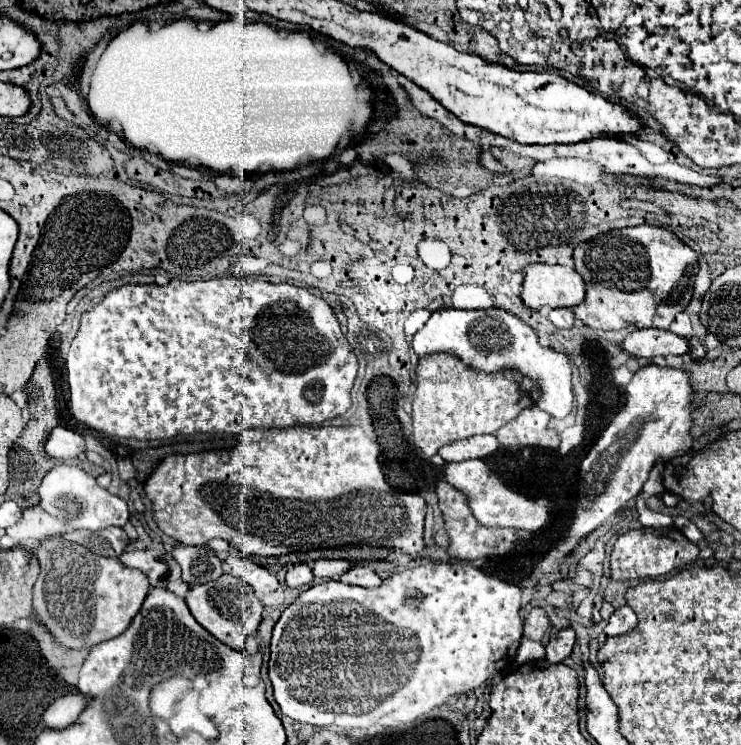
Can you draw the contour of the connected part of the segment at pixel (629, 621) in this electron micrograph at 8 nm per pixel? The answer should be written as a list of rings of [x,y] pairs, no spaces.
[[[626,605],[626,607],[620,607],[620,609],[616,609],[616,611],[610,615],[610,619],[608,619],[608,625],[604,627],[604,633],[606,633],[608,637],[622,635],[622,633],[628,633],[628,631],[632,631],[632,629],[636,627],[636,623],[638,623],[638,619],[636,619],[634,611],[632,611],[632,609]]]

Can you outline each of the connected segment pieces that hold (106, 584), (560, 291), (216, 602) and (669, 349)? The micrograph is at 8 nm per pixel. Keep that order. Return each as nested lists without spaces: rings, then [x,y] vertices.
[[[46,539],[38,545],[36,557],[42,565],[40,577],[34,585],[34,611],[32,617],[42,623],[56,645],[66,649],[82,649],[82,647],[94,647],[102,641],[114,639],[126,631],[134,615],[140,611],[146,595],[148,595],[148,579],[142,571],[122,567],[118,559],[114,557],[100,557],[86,547],[64,541],[64,539]]]
[[[534,263],[524,269],[520,299],[532,309],[574,307],[584,295],[584,279],[572,267]]]
[[[222,575],[216,581],[202,583],[190,587],[186,595],[188,609],[192,611],[194,619],[218,641],[226,643],[228,647],[242,651],[246,645],[246,637],[256,633],[260,625],[260,615],[262,615],[262,603],[254,595],[254,589],[248,587],[242,579],[236,579],[234,575]]]
[[[636,329],[624,339],[622,349],[634,357],[668,357],[668,355],[686,355],[690,351],[688,339],[664,331],[664,329]]]

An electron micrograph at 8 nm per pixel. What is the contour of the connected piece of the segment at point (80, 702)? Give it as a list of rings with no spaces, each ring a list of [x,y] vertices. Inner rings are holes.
[[[70,693],[70,695],[64,695],[60,699],[56,699],[48,709],[46,713],[42,715],[42,721],[46,723],[46,727],[50,729],[64,729],[68,725],[72,725],[78,715],[82,713],[82,709],[86,707],[88,699],[80,693]]]

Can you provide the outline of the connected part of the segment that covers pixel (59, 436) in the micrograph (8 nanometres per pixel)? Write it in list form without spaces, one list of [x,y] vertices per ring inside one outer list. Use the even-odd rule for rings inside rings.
[[[56,427],[52,429],[44,449],[46,449],[46,455],[52,459],[72,459],[86,451],[86,443],[82,435],[64,427]]]

